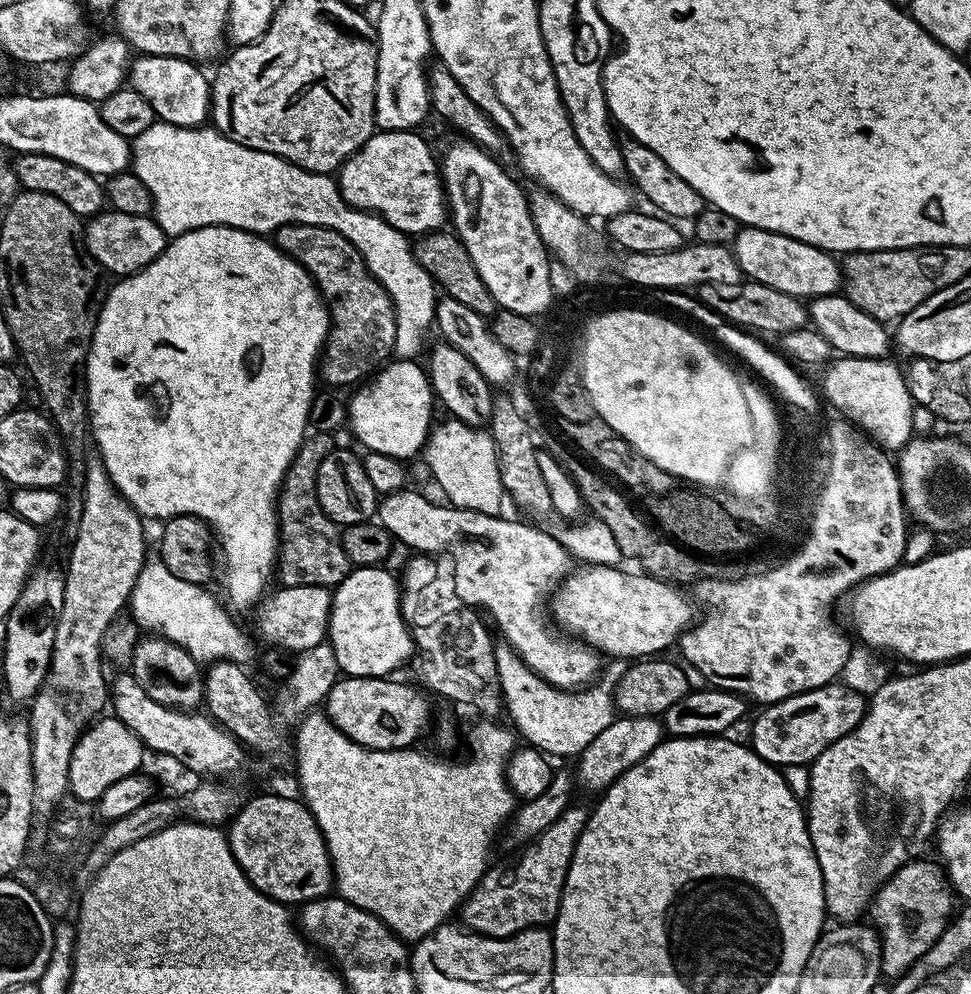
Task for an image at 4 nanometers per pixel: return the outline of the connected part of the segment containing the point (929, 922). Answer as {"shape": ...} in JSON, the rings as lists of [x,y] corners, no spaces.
{"shape":[[[915,860],[903,864],[872,897],[870,905],[871,923],[882,941],[882,972],[889,978],[903,975],[923,958],[943,934],[954,912],[954,893],[945,873],[939,867],[927,868],[922,861]]]}

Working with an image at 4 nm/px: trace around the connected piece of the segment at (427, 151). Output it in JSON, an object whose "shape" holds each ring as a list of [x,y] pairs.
{"shape":[[[416,130],[377,131],[338,169],[340,193],[351,208],[360,208],[364,212],[375,212],[376,215],[383,216],[387,224],[412,238],[419,238],[427,232],[443,229],[446,224],[446,201],[444,185],[440,179],[438,156],[432,153],[431,146],[419,136],[420,134]]]}

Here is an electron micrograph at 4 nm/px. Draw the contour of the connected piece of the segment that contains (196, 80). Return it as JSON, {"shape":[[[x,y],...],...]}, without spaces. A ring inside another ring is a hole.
{"shape":[[[137,55],[130,65],[130,87],[138,90],[163,123],[179,128],[201,127],[211,111],[211,83],[197,65],[183,56]]]}

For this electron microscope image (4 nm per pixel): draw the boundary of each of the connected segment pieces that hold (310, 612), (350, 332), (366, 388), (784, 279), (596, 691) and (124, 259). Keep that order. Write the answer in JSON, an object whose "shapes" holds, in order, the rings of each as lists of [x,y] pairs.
{"shapes":[[[[280,586],[277,589],[277,592],[269,591],[255,609],[259,639],[264,639],[268,646],[291,654],[299,654],[310,650],[310,646],[325,643],[328,619],[332,613],[332,592],[322,586]]],[[[283,224],[274,233],[276,247],[300,263],[309,274],[325,301],[330,302],[330,327],[324,351],[318,361],[318,376],[325,385],[344,390],[347,384],[359,385],[367,381],[393,355],[396,346],[396,311],[390,302],[390,294],[370,274],[362,254],[338,230],[330,230],[313,224]]],[[[396,358],[385,363],[367,382],[361,383],[355,389],[356,392],[347,401],[348,423],[347,427],[365,445],[367,451],[378,454],[390,454],[390,458],[411,461],[411,456],[421,455],[424,443],[428,440],[428,433],[434,427],[432,420],[432,404],[434,408],[434,393],[432,383],[428,381],[428,373],[423,367],[416,365],[417,361],[412,358]]],[[[744,226],[736,235],[736,241],[730,245],[730,249],[747,279],[774,286],[774,290],[782,290],[782,294],[815,298],[835,296],[841,291],[842,268],[837,257],[806,242],[798,242],[786,234]]],[[[497,643],[494,651],[496,653],[496,677],[504,699],[503,711],[506,716],[508,712],[509,718],[516,723],[516,728],[520,731],[521,738],[524,739],[521,741],[527,742],[539,752],[552,758],[557,758],[556,756],[579,757],[580,752],[586,750],[586,746],[590,746],[590,742],[594,742],[594,738],[598,738],[598,734],[602,734],[602,730],[606,730],[606,726],[610,726],[610,722],[618,719],[615,688],[622,676],[626,674],[630,665],[629,661],[619,658],[609,659],[603,665],[598,678],[591,684],[585,684],[583,688],[556,688],[550,682],[543,680],[537,672],[530,670],[530,666],[526,666],[526,662],[522,662],[522,658],[508,643]]],[[[104,210],[91,217],[85,225],[85,244],[104,270],[118,278],[132,275],[161,256],[168,237],[153,217],[122,214]]]]}

